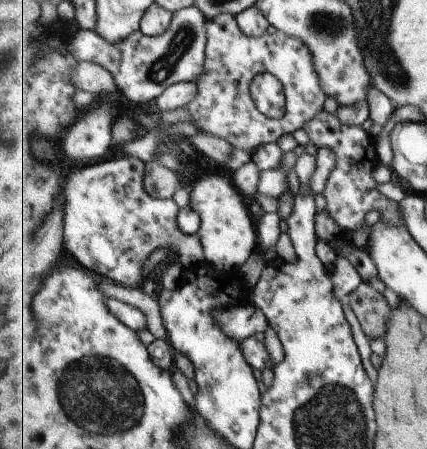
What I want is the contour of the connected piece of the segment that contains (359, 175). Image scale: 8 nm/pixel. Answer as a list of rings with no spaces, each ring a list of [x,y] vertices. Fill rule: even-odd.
[[[322,110],[314,120],[308,122],[305,131],[309,134],[311,144],[318,148],[332,148],[336,155],[336,161],[331,174],[325,183],[323,190],[326,196],[326,209],[330,212],[330,216],[338,222],[338,226],[342,226],[345,234],[352,234],[358,228],[364,227],[364,218],[370,210],[378,210],[381,212],[380,219],[386,224],[392,226],[405,226],[404,213],[400,204],[386,198],[380,190],[378,190],[378,180],[374,180],[374,170],[376,164],[366,158],[368,152],[362,150],[360,142],[376,142],[374,136],[370,136],[362,126],[348,126],[344,124],[338,113],[332,114],[328,110]]]

